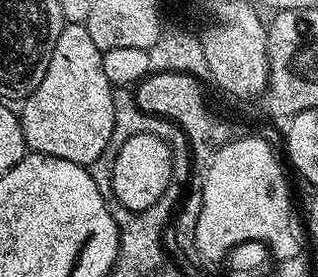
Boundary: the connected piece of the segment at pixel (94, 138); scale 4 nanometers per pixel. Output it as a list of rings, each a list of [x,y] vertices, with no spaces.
[[[64,22],[49,57],[49,69],[41,85],[22,100],[19,123],[28,148],[40,155],[61,157],[65,161],[89,165],[101,157],[105,141],[116,134],[113,88],[105,77],[103,52],[93,45],[86,23]]]

